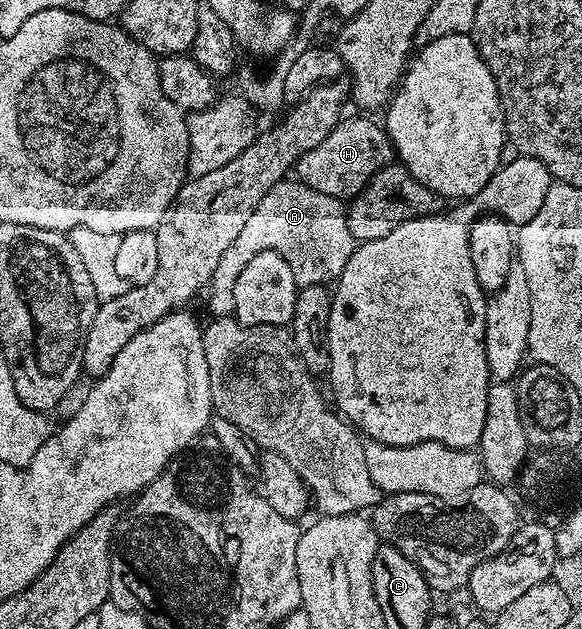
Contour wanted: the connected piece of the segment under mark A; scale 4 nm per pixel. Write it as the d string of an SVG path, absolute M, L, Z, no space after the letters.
M296 178L278 180L257 203L251 217L241 226L235 241L224 250L219 265L213 271L208 285L210 314L216 318L224 318L233 311L236 278L248 262L264 250L280 254L289 263L299 287L326 286L337 281L358 245L348 228L346 209L343 201L312 190Z

